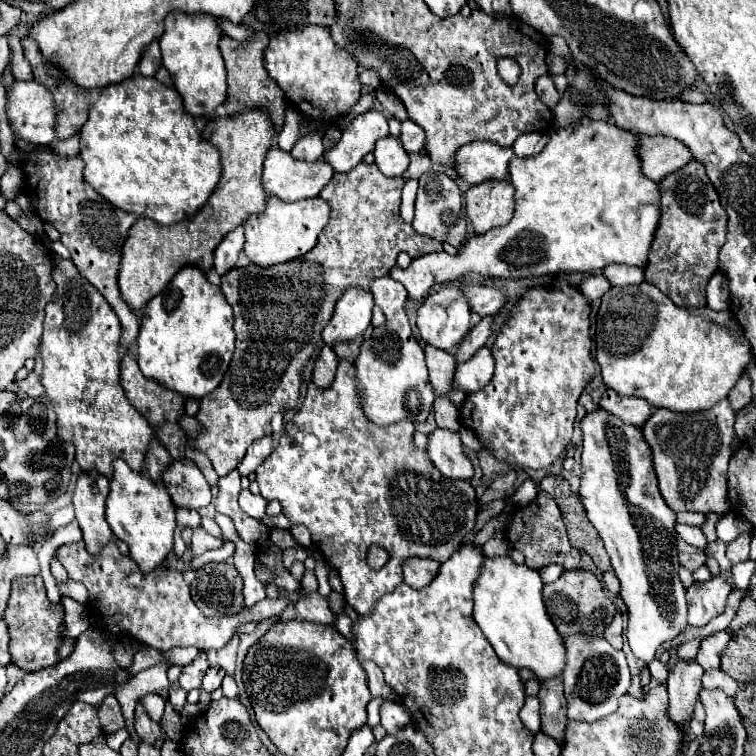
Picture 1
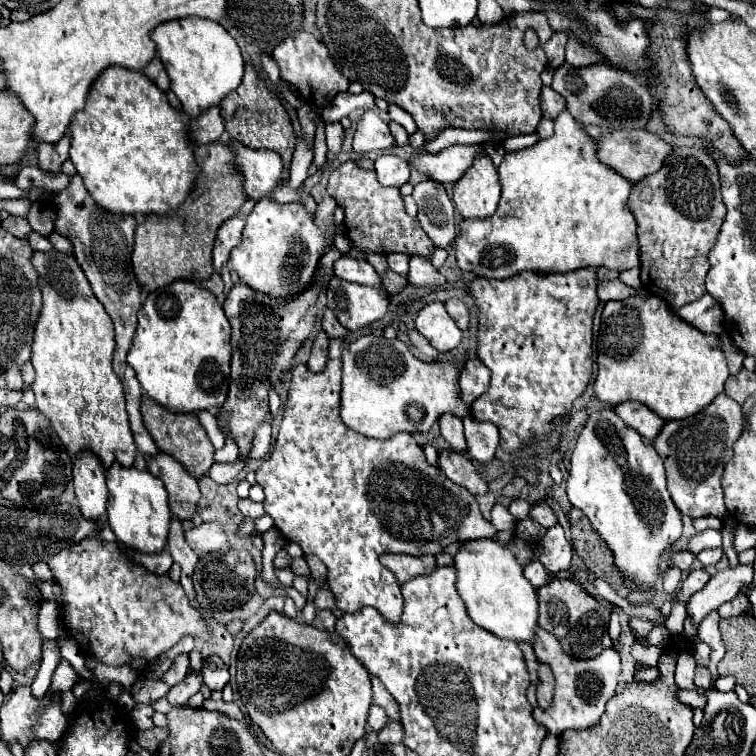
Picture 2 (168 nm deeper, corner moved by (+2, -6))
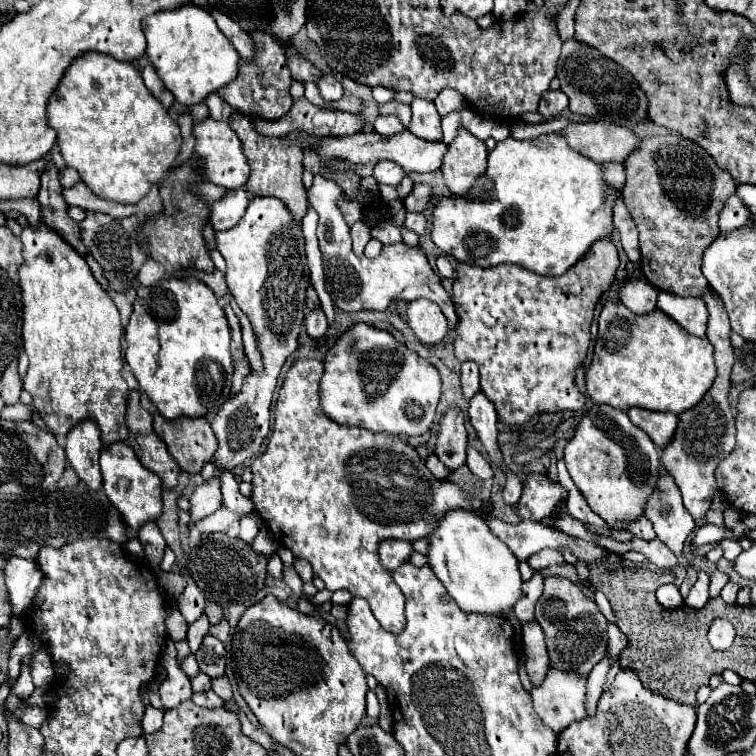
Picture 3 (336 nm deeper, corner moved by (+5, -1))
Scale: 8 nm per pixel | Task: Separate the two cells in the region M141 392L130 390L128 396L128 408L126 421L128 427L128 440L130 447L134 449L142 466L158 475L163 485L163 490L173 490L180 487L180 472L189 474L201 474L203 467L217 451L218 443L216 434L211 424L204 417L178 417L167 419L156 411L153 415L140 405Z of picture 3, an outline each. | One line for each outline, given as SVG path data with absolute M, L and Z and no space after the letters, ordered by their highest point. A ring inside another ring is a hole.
M130 390L126 421L128 427L128 440L134 449L142 466L158 475L163 485L163 490L173 490L180 487L180 466L170 456L166 443L154 433L151 413L140 405L141 392Z
M156 411L152 415L154 433L166 443L170 456L180 466L181 471L189 474L201 474L203 467L217 451L218 443L216 434L211 424L204 417L178 417L178 419L167 419Z

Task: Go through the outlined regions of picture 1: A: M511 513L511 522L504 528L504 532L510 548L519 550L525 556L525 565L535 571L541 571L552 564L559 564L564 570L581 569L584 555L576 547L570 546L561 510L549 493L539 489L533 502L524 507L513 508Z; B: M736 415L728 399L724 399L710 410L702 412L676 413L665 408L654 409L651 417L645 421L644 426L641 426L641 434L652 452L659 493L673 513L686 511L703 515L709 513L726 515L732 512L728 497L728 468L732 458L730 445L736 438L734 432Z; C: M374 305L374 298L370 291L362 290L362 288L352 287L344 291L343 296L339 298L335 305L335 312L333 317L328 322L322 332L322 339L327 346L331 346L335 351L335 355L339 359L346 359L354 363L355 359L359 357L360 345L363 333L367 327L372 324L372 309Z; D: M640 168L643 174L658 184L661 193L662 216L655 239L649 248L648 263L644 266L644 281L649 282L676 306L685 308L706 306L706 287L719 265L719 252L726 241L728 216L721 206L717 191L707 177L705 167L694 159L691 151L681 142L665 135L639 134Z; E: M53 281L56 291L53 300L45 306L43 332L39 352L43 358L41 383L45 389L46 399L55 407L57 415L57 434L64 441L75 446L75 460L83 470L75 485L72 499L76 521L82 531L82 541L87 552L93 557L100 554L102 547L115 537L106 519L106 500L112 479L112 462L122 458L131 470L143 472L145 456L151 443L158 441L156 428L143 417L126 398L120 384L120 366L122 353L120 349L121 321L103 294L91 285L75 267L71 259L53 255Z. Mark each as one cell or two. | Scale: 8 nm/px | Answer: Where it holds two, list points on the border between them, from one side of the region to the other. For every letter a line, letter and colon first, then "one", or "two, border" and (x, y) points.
A: one
B: one
C: two, border (360, 342), (357, 340), (339, 341), (331, 346)
D: two, border (693, 159), (669, 173), (658, 185)
E: two, border (83, 473), (96, 471), (109, 479)

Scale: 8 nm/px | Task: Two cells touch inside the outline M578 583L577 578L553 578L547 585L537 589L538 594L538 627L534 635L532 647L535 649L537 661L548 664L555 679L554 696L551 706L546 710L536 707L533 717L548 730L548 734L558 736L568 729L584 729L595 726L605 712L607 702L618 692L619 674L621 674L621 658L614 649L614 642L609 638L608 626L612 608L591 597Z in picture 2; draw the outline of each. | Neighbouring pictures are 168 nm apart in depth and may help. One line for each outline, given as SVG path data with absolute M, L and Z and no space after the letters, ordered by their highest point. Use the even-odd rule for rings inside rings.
M553 578L549 584L537 589L538 627L553 634L561 644L563 652L575 660L593 659L606 649L614 647L608 634L612 608L595 600L581 586L577 578Z
M541 627L536 628L532 647L537 661L548 664L555 679L554 696L546 710L536 707L533 717L548 730L548 734L558 736L568 729L584 729L595 726L605 712L607 702L618 692L621 658L614 647L606 649L600 656L587 660L575 660L565 654L561 644L553 634Z

